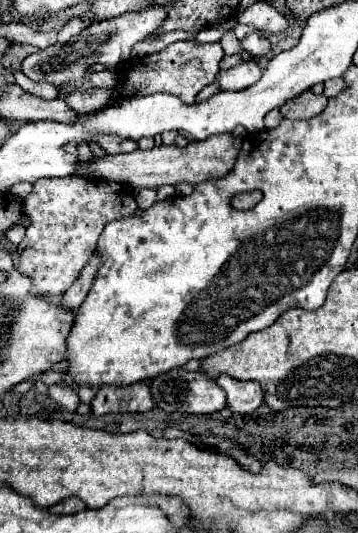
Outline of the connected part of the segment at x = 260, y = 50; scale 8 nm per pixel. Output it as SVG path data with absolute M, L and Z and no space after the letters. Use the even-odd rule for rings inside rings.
M255 30L255 32L247 34L247 36L241 40L241 48L247 50L251 56L261 58L261 56L271 48L271 44L269 44L269 40L267 40L261 32Z

